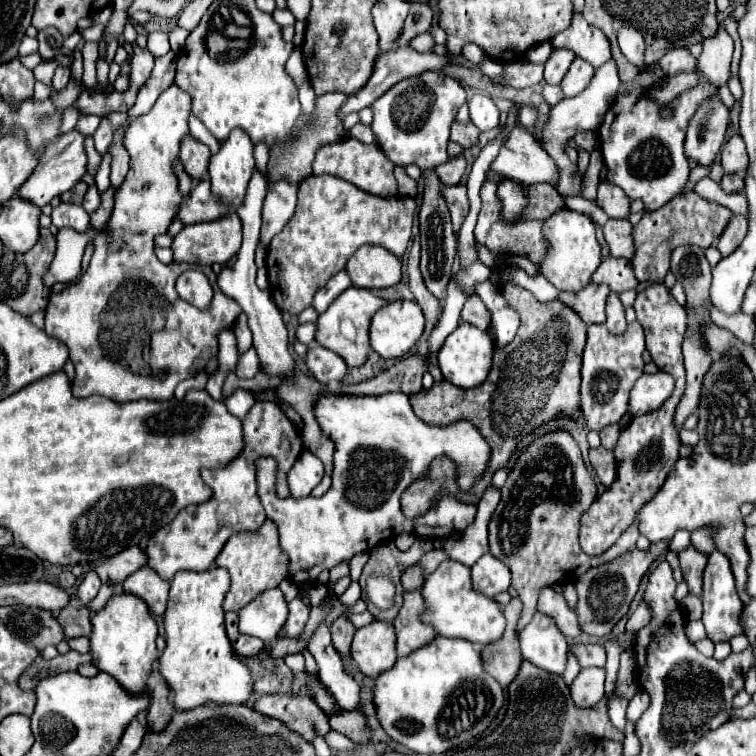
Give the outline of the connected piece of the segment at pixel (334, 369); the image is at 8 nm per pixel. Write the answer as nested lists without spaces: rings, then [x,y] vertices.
[[[312,343],[308,347],[308,353],[304,357],[304,363],[308,371],[316,377],[316,381],[328,385],[328,383],[338,383],[344,379],[348,367],[340,355],[336,355],[330,349],[320,347],[318,343]]]

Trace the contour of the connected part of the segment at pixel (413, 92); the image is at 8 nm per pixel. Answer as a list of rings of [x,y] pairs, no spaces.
[[[422,73],[406,81],[396,83],[380,99],[374,101],[372,131],[378,137],[378,145],[394,165],[416,163],[422,171],[434,169],[448,161],[446,145],[450,137],[450,123],[454,121],[458,107],[466,101],[462,85],[448,75]]]

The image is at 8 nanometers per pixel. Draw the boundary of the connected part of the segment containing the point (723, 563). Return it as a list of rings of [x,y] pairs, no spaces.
[[[714,551],[710,553],[706,571],[704,571],[704,593],[702,593],[702,601],[704,601],[704,627],[708,631],[708,637],[718,643],[718,641],[730,641],[736,635],[744,635],[744,627],[740,623],[740,615],[742,615],[742,601],[736,593],[734,587],[734,575],[730,569],[730,561],[722,551]]]

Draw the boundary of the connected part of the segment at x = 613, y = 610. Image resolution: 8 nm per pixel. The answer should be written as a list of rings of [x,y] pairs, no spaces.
[[[660,541],[660,543],[652,543],[646,551],[640,549],[632,549],[624,555],[618,555],[614,561],[598,565],[598,567],[590,567],[574,585],[576,585],[576,593],[578,593],[578,603],[576,603],[576,615],[580,621],[580,627],[584,633],[594,635],[594,637],[606,637],[612,633],[614,625],[628,613],[630,601],[634,599],[640,579],[642,575],[648,571],[648,567],[652,565],[652,561],[666,551],[670,545],[670,541]]]

